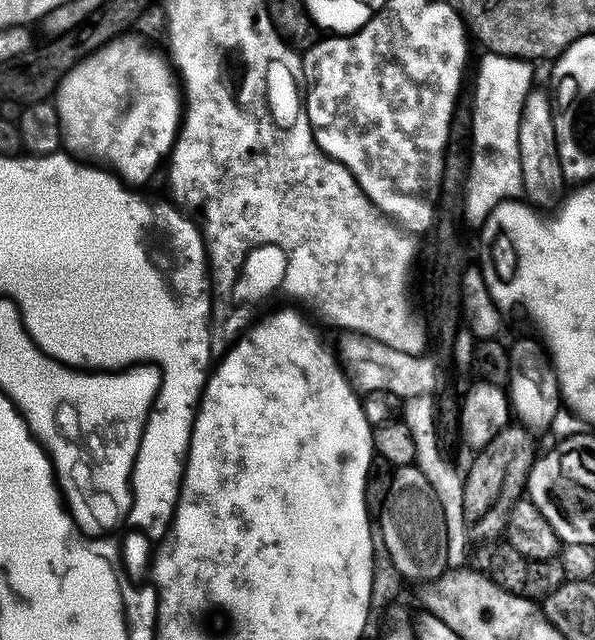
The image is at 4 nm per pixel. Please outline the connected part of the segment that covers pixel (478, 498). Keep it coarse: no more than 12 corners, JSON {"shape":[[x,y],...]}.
{"shape":[[505,427],[464,477],[471,536],[510,525],[537,460],[534,437]]}

